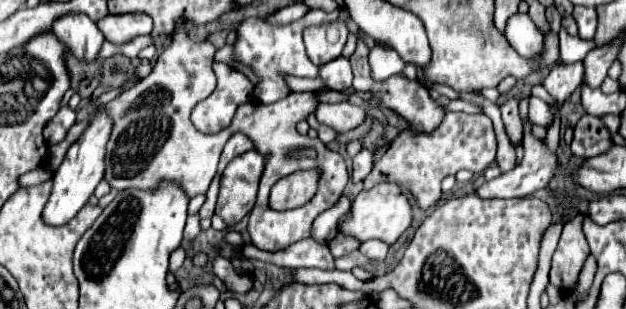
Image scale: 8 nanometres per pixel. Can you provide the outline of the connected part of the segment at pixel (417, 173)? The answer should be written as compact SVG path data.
M447 112L442 126L438 126L432 134L412 134L410 130L404 130L390 150L374 164L372 174L364 180L364 188L372 188L380 182L402 184L412 192L420 208L430 208L440 200L440 182L446 176L456 176L458 170L480 174L492 164L494 158L496 134L488 116L483 113Z

